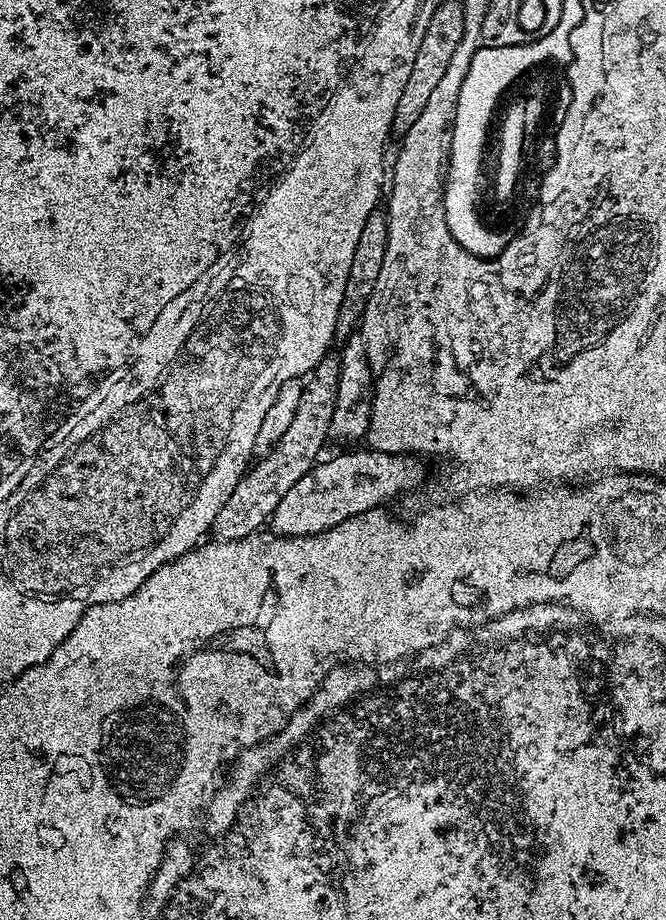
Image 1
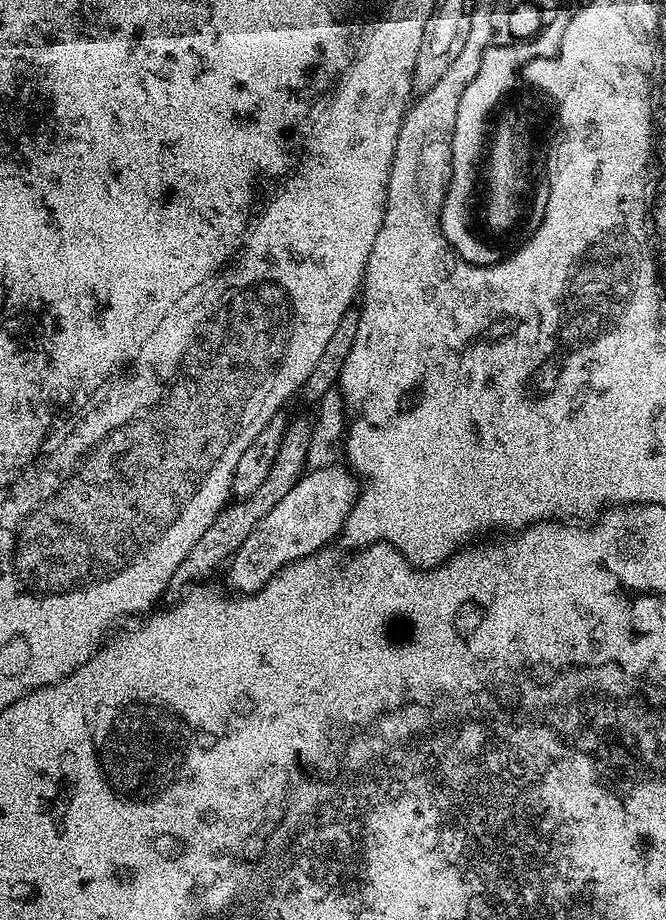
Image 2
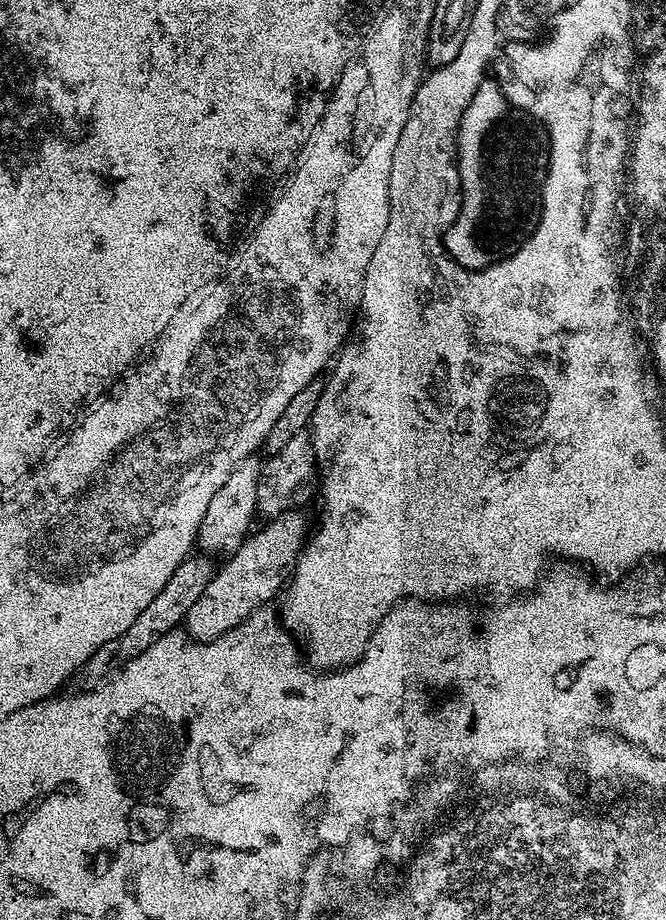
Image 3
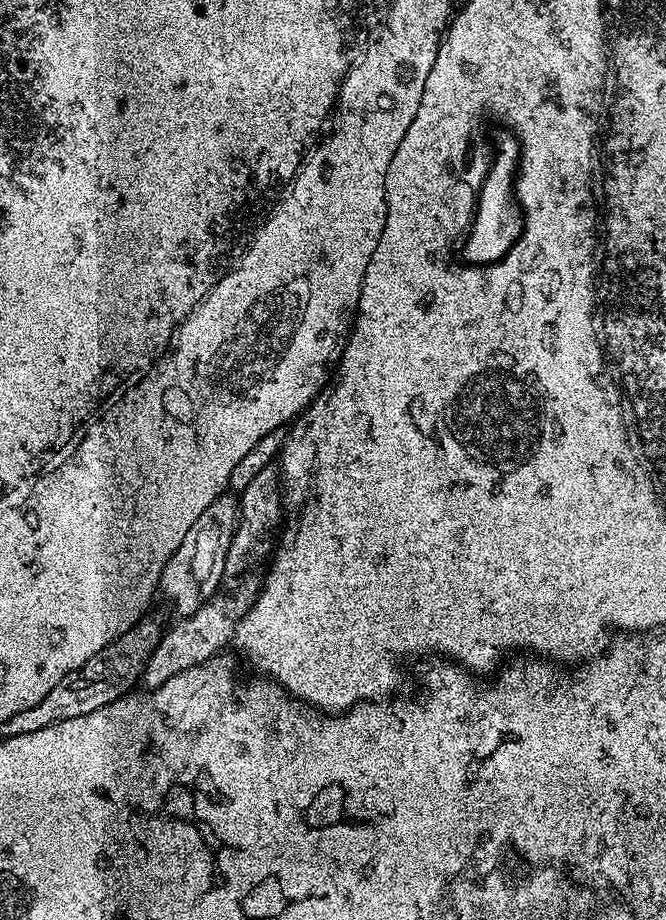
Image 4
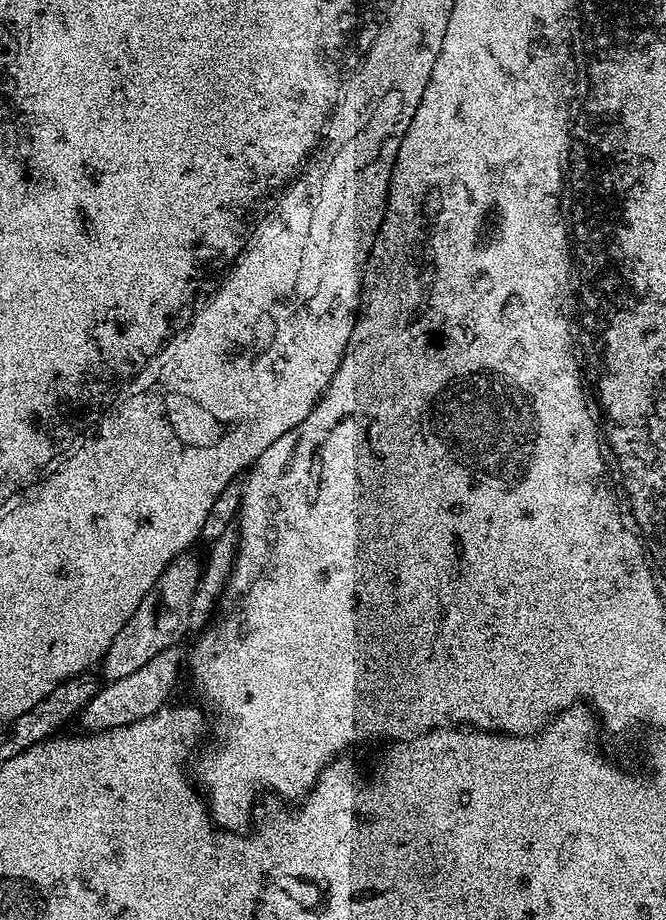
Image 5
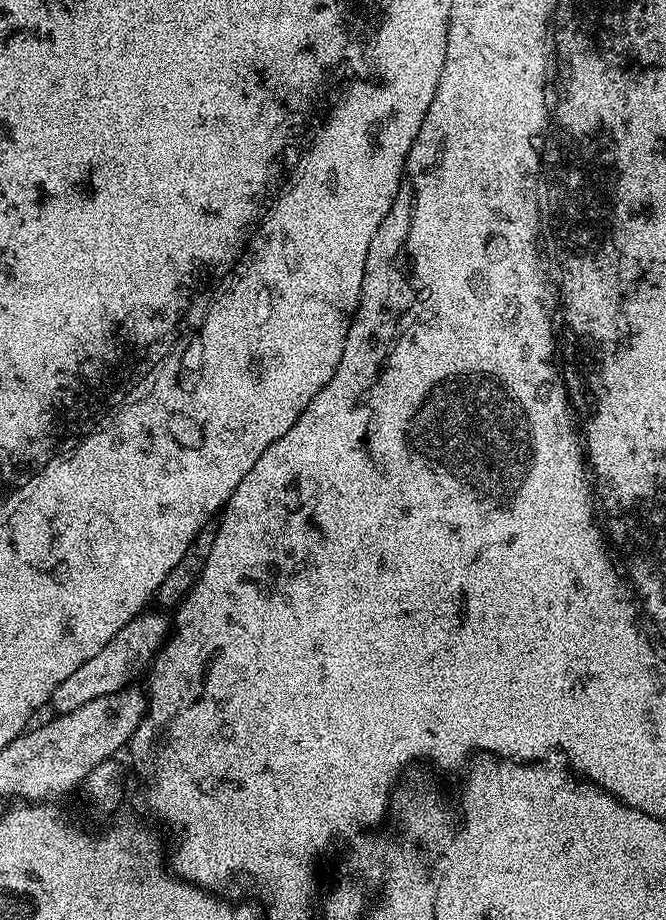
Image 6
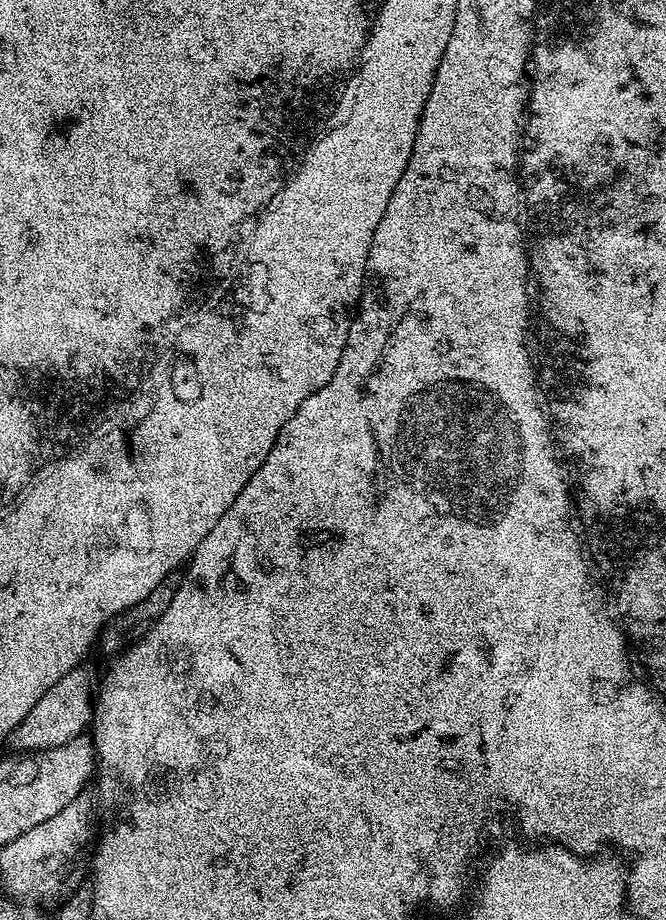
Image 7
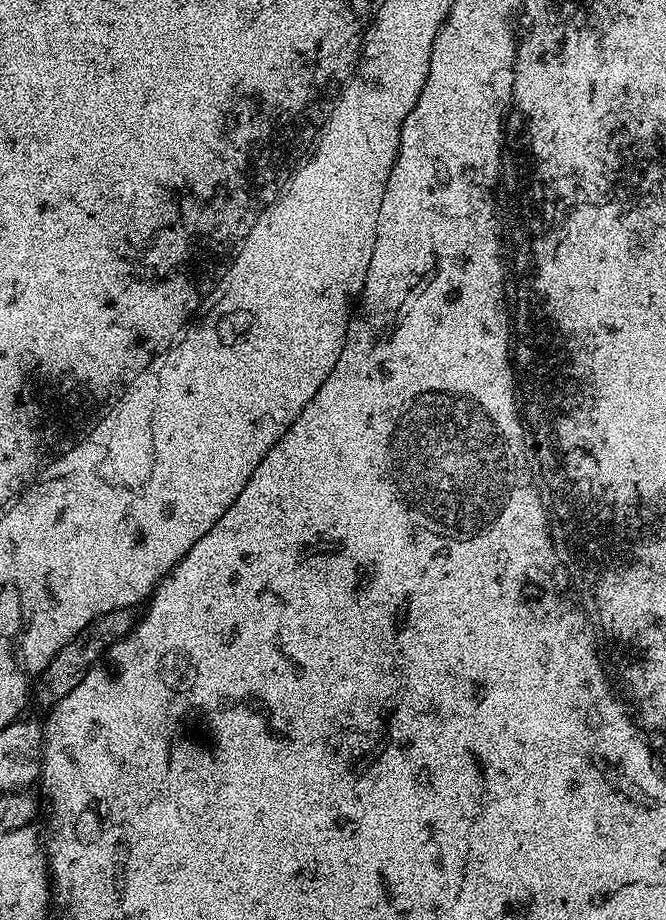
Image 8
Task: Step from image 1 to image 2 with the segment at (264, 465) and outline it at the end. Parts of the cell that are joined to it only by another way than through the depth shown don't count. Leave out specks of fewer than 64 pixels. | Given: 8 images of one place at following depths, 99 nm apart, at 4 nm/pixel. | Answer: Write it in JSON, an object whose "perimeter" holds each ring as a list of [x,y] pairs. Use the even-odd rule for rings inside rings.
{"perimeter":[[[298,418],[285,427],[282,445],[278,448],[278,455],[274,465],[270,468],[269,477],[262,482],[262,485],[258,486],[254,494],[245,496],[241,500],[231,501],[219,512],[218,518],[210,524],[206,533],[198,538],[193,549],[182,560],[181,565],[178,566],[177,570],[174,570],[168,583],[167,595],[169,597],[179,597],[185,590],[199,585],[196,584],[199,580],[206,579],[219,565],[221,567],[230,560],[238,547],[242,546],[242,542],[246,540],[254,526],[270,514],[270,511],[274,510],[274,506],[278,506],[279,502],[286,498],[288,491],[294,488],[306,470],[311,425],[309,419],[306,421]]]}

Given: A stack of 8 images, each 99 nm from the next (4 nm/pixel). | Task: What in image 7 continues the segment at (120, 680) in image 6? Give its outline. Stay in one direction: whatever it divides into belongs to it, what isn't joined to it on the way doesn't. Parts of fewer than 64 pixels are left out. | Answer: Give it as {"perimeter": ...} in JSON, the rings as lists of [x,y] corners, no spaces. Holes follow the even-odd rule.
{"perimeter":[[[87,666],[72,668],[70,674],[62,674],[38,703],[32,707],[30,714],[22,718],[22,722],[8,736],[7,743],[13,744],[15,751],[20,754],[30,752],[44,752],[47,748],[60,746],[81,735],[92,723],[92,709],[94,707],[94,680],[92,672]]]}

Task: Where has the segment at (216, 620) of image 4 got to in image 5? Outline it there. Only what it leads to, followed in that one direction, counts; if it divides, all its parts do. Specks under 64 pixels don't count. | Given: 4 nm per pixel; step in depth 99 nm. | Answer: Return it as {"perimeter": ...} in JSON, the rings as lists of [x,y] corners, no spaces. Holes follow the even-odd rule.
{"perimeter":[[[179,647],[162,650],[162,654],[154,654],[142,670],[134,670],[134,674],[126,674],[126,678],[109,680],[96,693],[94,698],[80,713],[78,724],[88,732],[101,732],[107,728],[126,726],[130,722],[138,722],[169,703],[168,695],[176,688],[182,672],[182,652]]]}

